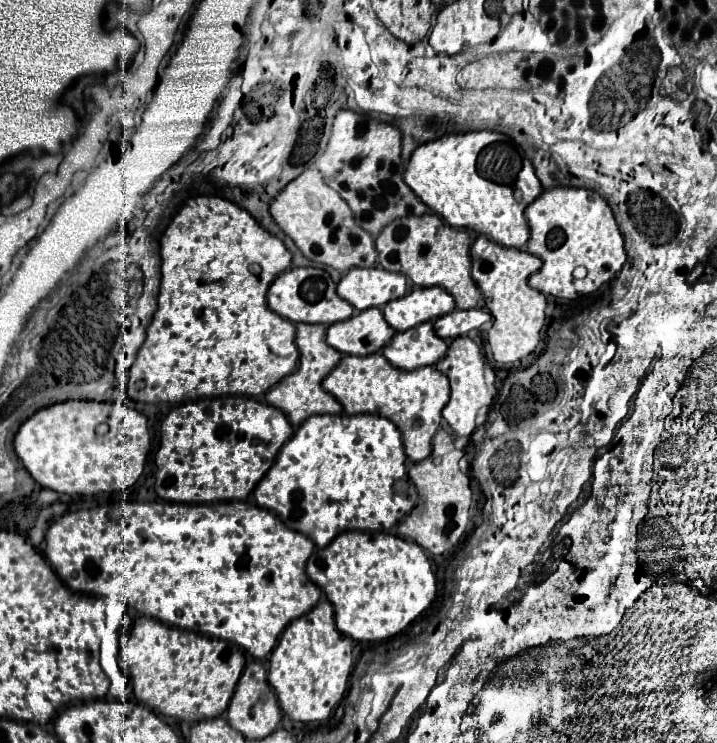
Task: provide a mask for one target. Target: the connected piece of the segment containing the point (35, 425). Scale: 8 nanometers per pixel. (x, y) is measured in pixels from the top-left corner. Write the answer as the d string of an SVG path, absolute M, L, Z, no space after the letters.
M68 400L28 418L14 438L14 448L40 486L86 496L130 488L142 476L150 434L146 416L120 402Z

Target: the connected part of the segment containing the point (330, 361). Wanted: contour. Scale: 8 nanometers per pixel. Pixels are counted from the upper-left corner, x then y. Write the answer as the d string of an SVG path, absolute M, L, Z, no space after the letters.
M296 324L296 346L300 350L300 364L298 368L282 378L274 388L266 392L266 402L274 408L280 408L292 426L300 426L306 418L314 414L340 414L342 404L328 392L322 390L322 380L330 374L330 370L340 362L342 354L336 352L332 346L326 344L326 328L316 324Z

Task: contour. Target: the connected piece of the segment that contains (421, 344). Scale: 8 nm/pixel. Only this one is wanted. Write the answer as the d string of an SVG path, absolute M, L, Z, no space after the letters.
M420 324L420 328L412 328L412 332L398 332L390 344L382 348L382 354L396 368L414 370L436 364L446 350L446 340L434 334L432 324Z

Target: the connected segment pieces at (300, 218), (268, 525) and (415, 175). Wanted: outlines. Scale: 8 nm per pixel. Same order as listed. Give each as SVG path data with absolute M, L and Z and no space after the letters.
M316 168L304 170L272 200L270 214L286 236L294 240L298 250L312 262L328 264L340 272L354 266L374 266L378 252L372 236L354 222L354 214L342 196L332 190Z
M149 501L149 502L122 502L120 504L102 505L90 510L70 511L64 514L60 520L52 522L46 538L44 538L44 554L46 560L50 562L50 566L54 568L54 572L60 576L60 580L64 580L64 584L68 584L72 590L76 592L84 592L84 594L92 594L92 596L116 596L120 598L128 608L138 610L138 614L148 616L148 618L156 618L164 624L172 624L176 628L182 630L190 630L190 632L200 632L200 636L212 636L218 640L228 640L238 644L242 650L246 650L248 654L252 654L254 658L266 658L280 632L294 620L300 618L304 612L312 610L320 596L322 590L308 580L306 576L306 560L310 558L312 550L314 550L314 542L310 538L306 538L304 534L290 530L274 512L268 512L266 508L258 508L254 504L248 504L248 501L224 501L207 503L186 503L186 502L167 502L167 501Z
M492 130L444 134L420 144L406 166L404 182L450 226L470 228L508 248L522 248L528 242L526 208L542 192L528 156L510 136Z

